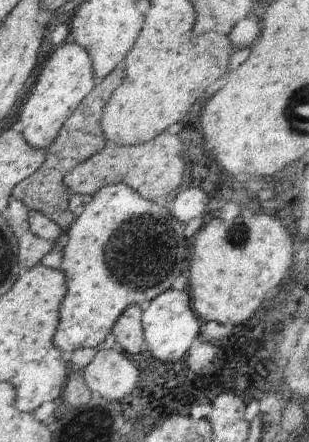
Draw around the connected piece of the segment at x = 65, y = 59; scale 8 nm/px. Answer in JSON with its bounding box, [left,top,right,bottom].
[18,40,97,150]

